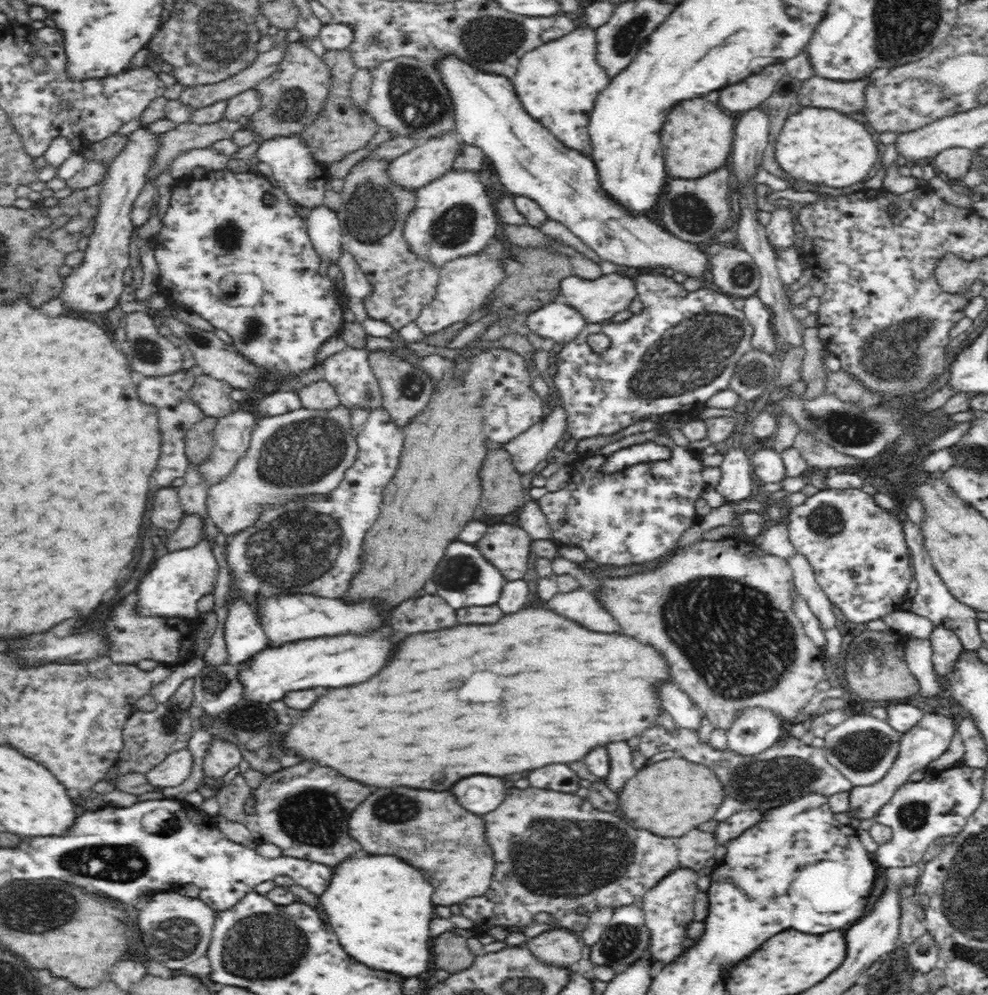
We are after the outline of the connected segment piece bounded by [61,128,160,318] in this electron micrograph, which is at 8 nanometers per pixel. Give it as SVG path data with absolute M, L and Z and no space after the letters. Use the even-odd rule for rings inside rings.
M140 128L128 134L128 142L120 151L116 158L108 164L108 172L104 182L102 182L99 197L100 204L98 214L95 216L94 232L90 234L88 246L83 251L84 262L73 268L73 272L65 278L65 292L62 295L64 310L82 312L82 314L91 314L95 317L102 317L108 310L112 310L116 304L120 303L120 294L124 292L124 270L129 267L130 256L130 236L134 226L131 221L131 212L134 201L142 192L143 186L147 182L152 182L149 176L149 170L153 161L155 152L159 149L159 136L149 130Z

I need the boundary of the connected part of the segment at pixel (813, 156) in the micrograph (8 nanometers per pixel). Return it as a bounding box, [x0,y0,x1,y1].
[775,107,878,188]

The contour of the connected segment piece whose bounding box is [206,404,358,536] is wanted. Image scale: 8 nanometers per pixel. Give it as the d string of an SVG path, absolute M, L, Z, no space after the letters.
M345 405L332 409L294 409L257 420L246 456L223 482L208 487L208 522L226 536L247 529L264 509L294 497L322 496L336 490L344 474L356 462L358 445L353 433L352 412Z

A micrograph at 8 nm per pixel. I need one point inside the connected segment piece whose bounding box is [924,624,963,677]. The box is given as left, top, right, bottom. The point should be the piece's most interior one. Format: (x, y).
(945, 645)

